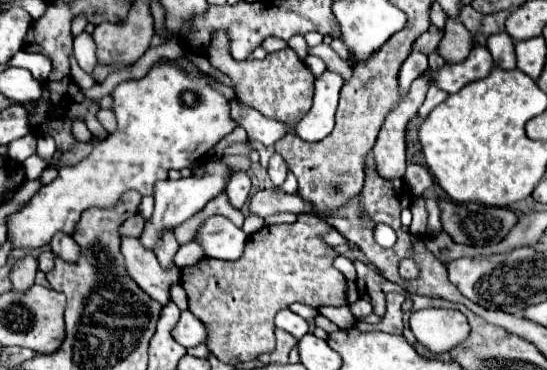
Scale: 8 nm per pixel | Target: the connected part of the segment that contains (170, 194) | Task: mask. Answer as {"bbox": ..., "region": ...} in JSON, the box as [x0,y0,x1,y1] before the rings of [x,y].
{"bbox":[140,159,236,249],"region":[[[214,159],[214,161],[208,161],[208,163],[206,163],[204,175],[200,175],[200,177],[194,175],[194,177],[178,179],[178,181],[170,181],[170,179],[158,181],[158,183],[156,183],[156,191],[154,191],[156,207],[154,207],[152,219],[146,221],[144,233],[142,233],[142,237],[140,237],[142,245],[146,245],[148,249],[152,249],[154,243],[156,243],[156,239],[160,237],[160,233],[162,233],[164,229],[174,229],[176,225],[184,223],[184,221],[190,219],[192,215],[200,213],[210,199],[214,199],[216,195],[220,195],[220,193],[226,189],[226,185],[228,185],[228,181],[230,181],[230,177],[232,177],[234,171],[236,171],[236,169],[230,169],[222,159]]]}

